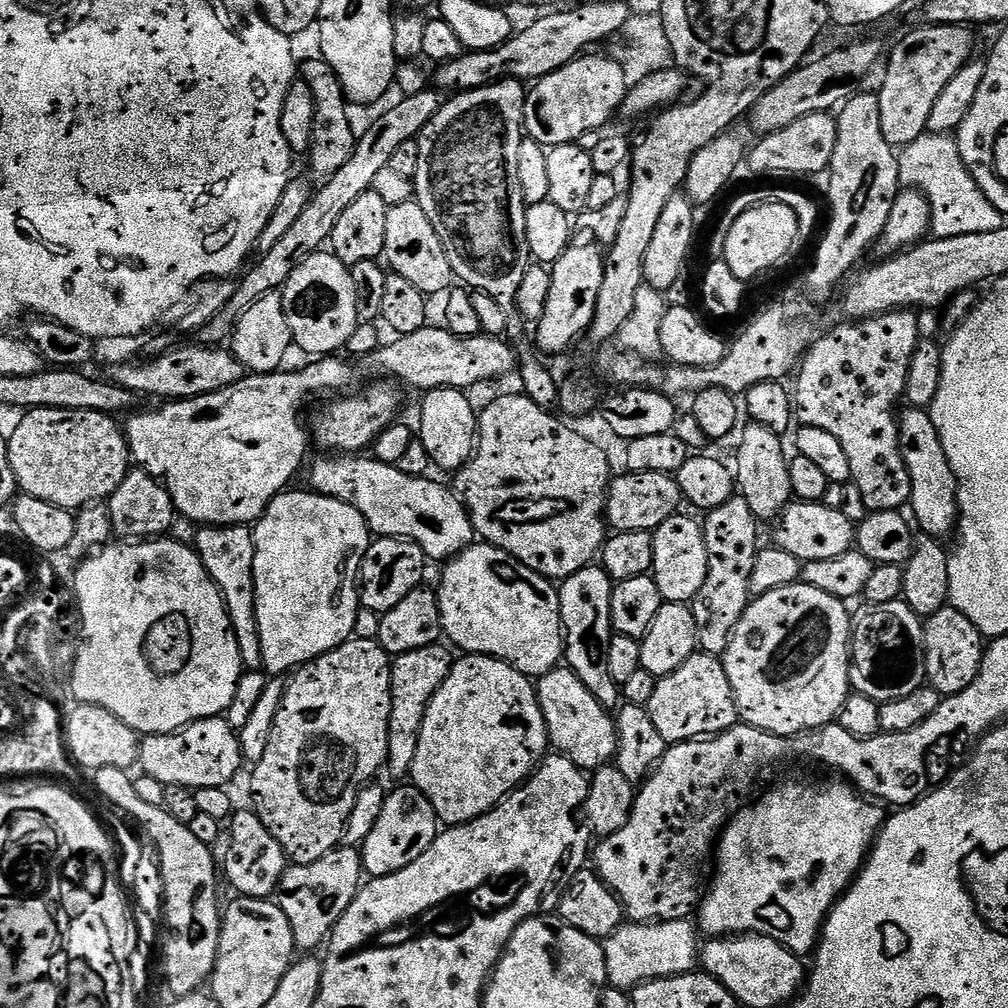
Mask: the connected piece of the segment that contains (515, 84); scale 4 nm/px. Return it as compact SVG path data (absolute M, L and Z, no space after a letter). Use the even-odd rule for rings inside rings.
M497 80L495 84L487 84L469 92L457 92L451 98L453 100L445 99L441 103L440 109L434 114L434 118L430 118L430 122L418 137L420 149L418 150L418 170L414 179L414 200L415 203L422 206L422 210L426 210L426 218L430 218L430 222L446 250L453 277L459 283L461 280L464 283L461 285L467 286L469 289L490 294L490 298L494 298L494 302L498 302L498 306L502 306L502 310L512 314L516 312L518 286L522 286L522 278L530 267L528 243L526 242L526 214L528 210L522 198L522 182L518 182L518 150L522 150L522 142L526 138L524 107L528 101L528 92L521 81Z

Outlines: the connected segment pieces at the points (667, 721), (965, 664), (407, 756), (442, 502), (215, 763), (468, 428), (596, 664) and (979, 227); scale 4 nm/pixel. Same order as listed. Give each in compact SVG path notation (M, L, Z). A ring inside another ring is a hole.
M698 650L674 674L659 677L654 686L654 694L647 706L650 719L658 734L669 746L685 744L687 740L703 740L735 728L738 723L736 699L726 678L724 661L719 656Z
M951 606L944 607L927 617L923 621L923 626L924 657L928 671L927 683L931 687L937 688L941 697L953 696L966 690L966 686L970 686L970 682L974 682L980 669L986 647L985 637L981 636L979 630L974 626L974 622L970 622L970 618L966 618L966 614L962 614Z
M437 642L430 646L422 646L422 650L410 650L410 654L402 654L392 661L392 709L386 768L396 776L407 777L412 771L414 753L418 751L418 738L422 722L426 718L426 710L434 694L438 694L442 682L446 682L452 672L454 655L452 656L451 651L453 652L453 649L447 643Z
M324 454L321 460L313 462L312 473L308 476L312 483L309 484L311 491L354 506L354 510L358 510L358 514L362 514L362 518L368 523L369 533L377 537L397 536L399 540L413 540L429 561L447 562L474 543L472 519L463 499L449 485L447 488L432 479L402 474L402 470L398 470L395 464L383 464L368 454Z
M223 715L209 720L196 720L179 732L163 732L157 736L145 735L140 742L138 768L143 775L162 782L165 788L186 786L198 788L228 788L240 772L245 759L240 752L237 729L228 725Z
M433 388L423 393L424 401L420 404L420 432L418 428L418 439L422 446L426 446L426 454L430 454L433 465L444 472L455 474L464 467L476 451L478 439L478 412L472 409L468 401L469 393L458 388Z
M589 566L566 578L558 588L567 667L584 683L586 690L590 690L590 694L594 694L594 698L598 698L598 702L609 710L615 709L622 700L621 685L610 678L608 661L610 642L614 635L610 614L613 587L614 581L603 566Z
M925 134L899 149L900 183L904 188L918 188L930 202L931 235L935 239L958 238L962 234L990 234L1006 222L1006 218L982 194L974 182L955 139L951 135Z

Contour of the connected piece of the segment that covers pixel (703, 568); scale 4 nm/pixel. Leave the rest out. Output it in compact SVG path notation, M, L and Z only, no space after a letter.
M677 514L666 518L666 522L662 522L662 526L658 526L652 533L654 562L650 575L658 586L661 601L691 605L698 590L702 590L702 582L706 582L708 555L703 523L692 516L684 515Z

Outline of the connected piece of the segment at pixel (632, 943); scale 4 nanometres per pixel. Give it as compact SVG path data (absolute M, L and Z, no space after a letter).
M691 919L657 920L651 924L621 924L602 941L609 985L631 990L637 984L645 984L647 980L697 971L701 945L698 940L696 944L696 936L698 937L698 932Z

